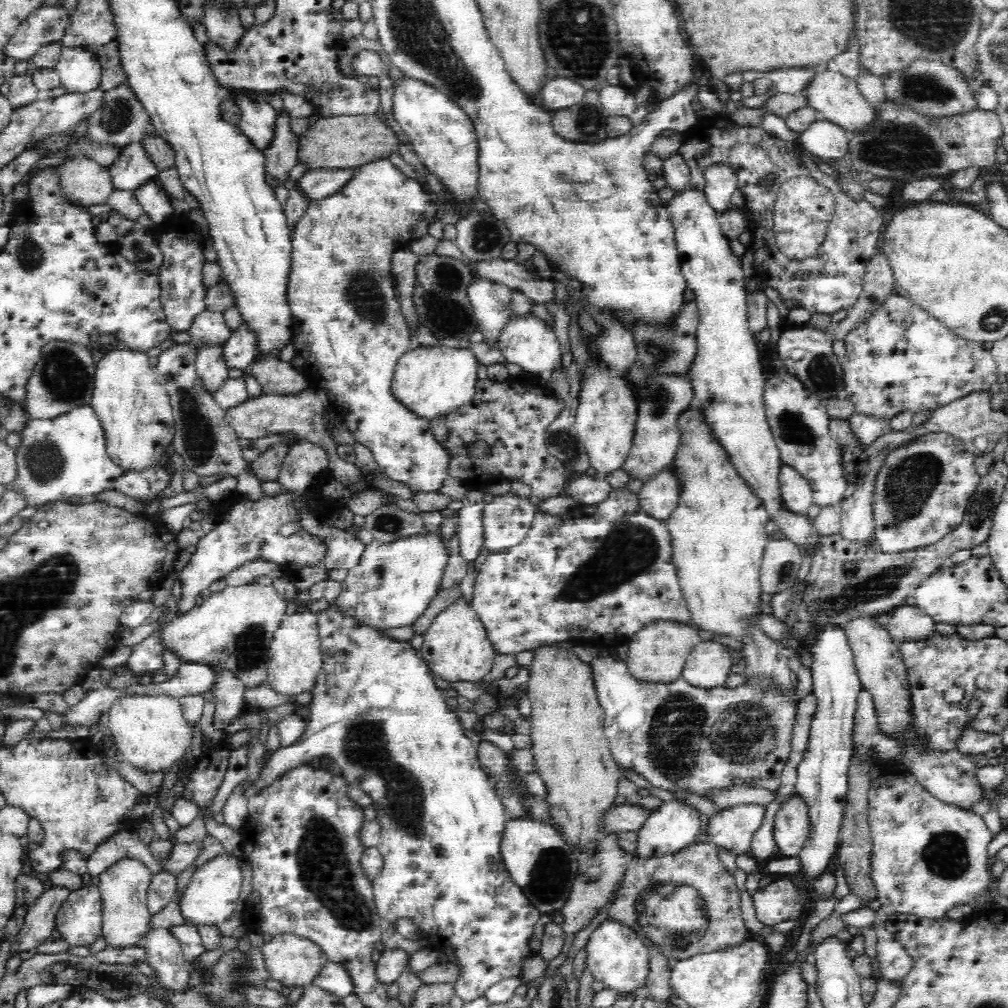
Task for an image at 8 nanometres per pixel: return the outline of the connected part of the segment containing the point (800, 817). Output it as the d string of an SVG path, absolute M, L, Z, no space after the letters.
M792 794L775 815L773 837L781 854L800 854L810 834L810 805L803 796Z

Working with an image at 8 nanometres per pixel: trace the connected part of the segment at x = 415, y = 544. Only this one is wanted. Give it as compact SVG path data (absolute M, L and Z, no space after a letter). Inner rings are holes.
M430 532L424 538L414 536L408 540L398 540L388 544L382 544L374 539L368 544L360 558L360 564L348 571L346 580L341 583L341 594L332 603L340 617L352 620L361 627L370 627L378 631L415 624L428 609L434 595L438 594L443 568L447 562L448 550L443 548L439 536L435 534L436 532Z

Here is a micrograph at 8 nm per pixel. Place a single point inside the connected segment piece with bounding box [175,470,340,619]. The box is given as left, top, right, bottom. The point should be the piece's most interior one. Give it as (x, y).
(242, 524)

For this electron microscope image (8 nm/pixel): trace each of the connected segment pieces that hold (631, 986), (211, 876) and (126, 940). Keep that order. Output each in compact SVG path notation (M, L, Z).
M609 916L602 920L590 936L585 946L587 950L586 966L594 978L610 988L618 988L626 993L633 992L645 982L648 972L648 957L650 947L640 939L636 929L624 921Z
M227 853L198 866L180 900L181 913L185 922L193 927L204 928L216 927L224 920L234 918L241 884L239 861Z
M133 859L118 861L99 875L98 887L103 902L101 938L108 946L126 948L143 944L153 915L147 905L147 892L152 877L153 874L148 867Z

